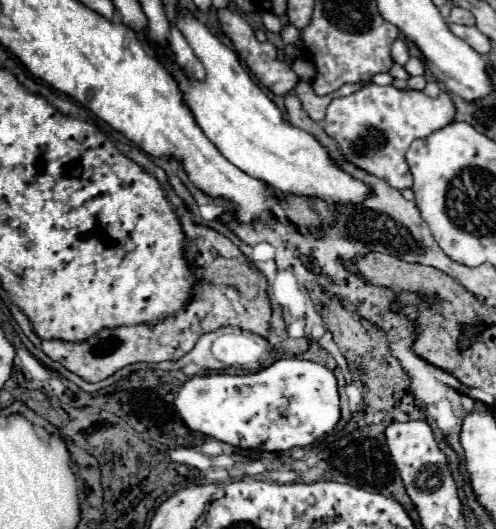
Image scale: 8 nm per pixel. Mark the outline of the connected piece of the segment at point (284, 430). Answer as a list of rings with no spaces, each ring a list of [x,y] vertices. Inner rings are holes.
[[[298,358],[276,360],[272,366],[252,374],[206,374],[188,378],[178,388],[174,396],[174,406],[182,422],[192,432],[202,432],[238,448],[262,448],[268,452],[282,452],[294,446],[308,446],[326,432],[330,432],[340,420],[340,396],[334,374],[316,362]]]

